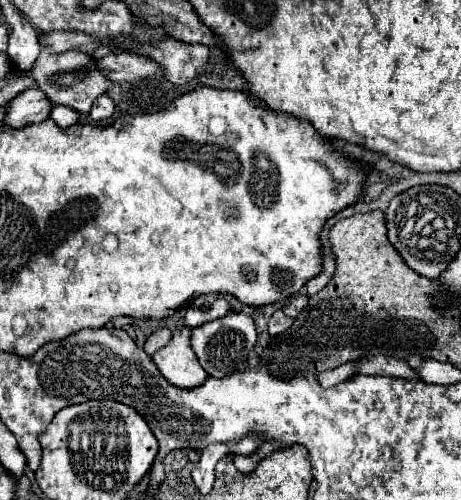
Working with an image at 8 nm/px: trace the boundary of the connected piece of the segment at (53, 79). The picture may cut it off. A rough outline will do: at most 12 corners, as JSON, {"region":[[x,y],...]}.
{"region":[[41,52],[29,72],[53,104],[89,114],[111,84],[83,52]]}

